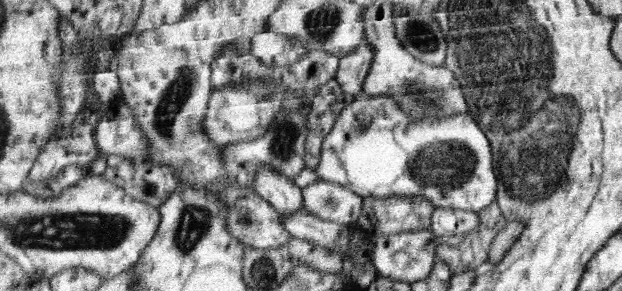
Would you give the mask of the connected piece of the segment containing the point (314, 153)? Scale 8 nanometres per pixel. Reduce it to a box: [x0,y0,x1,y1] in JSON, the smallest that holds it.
[305,79,357,171]

